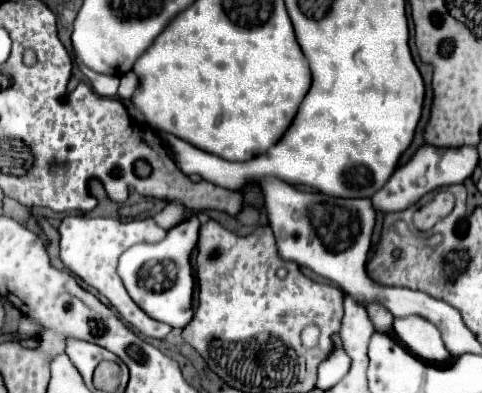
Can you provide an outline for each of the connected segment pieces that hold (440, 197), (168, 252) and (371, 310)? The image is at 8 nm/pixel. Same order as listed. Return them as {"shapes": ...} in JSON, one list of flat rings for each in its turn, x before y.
{"shapes":[[[439,190,433,199,414,212,414,226,422,232,430,230,436,222,440,222,454,208,455,199,446,190]],[[192,216,186,222,176,224,166,232,166,238,156,244,134,244,120,256,118,274,130,294,130,298,154,320,166,322,172,328,184,328,194,312,192,312,192,292,194,292,194,276,190,254,198,242,200,222]],[[370,302,370,304,366,304,366,310,368,310,370,322,374,324,374,328,378,332,386,332,388,334,392,330,394,316,390,314,390,310,386,306,382,306,380,302]]]}

